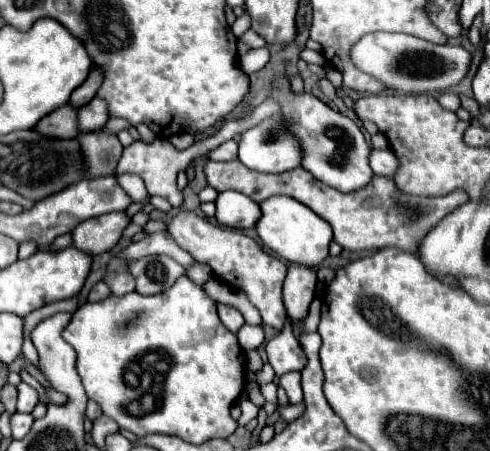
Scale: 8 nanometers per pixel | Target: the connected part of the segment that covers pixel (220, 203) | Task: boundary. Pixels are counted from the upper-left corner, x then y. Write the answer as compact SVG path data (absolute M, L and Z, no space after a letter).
M223 191L217 197L217 221L233 229L255 227L261 217L261 207L251 197L239 191Z

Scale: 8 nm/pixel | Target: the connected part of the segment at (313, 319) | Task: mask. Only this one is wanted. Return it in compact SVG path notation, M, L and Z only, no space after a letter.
M315 299L309 307L309 315L305 319L305 323L301 325L303 329L301 331L317 331L317 325L319 325L319 311L321 311L321 301Z

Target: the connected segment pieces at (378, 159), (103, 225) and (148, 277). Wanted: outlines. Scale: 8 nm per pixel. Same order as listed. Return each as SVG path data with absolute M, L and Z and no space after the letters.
M373 149L369 159L371 159L371 169L375 175L393 177L399 169L399 159L391 149Z
M125 211L87 219L81 225L77 225L77 229L73 229L73 247L93 255L105 253L119 243L129 223L131 217Z
M147 255L131 263L129 269L137 281L135 291L141 295L161 293L185 275L185 269L169 255Z

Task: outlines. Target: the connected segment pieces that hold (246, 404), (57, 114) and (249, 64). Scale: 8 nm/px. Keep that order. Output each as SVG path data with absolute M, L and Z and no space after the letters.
M241 397L241 399L239 399L239 407L241 407L241 411L243 411L243 413L241 413L241 417L239 417L239 421L237 421L237 423L239 423L241 427L245 427L251 419L255 419L255 417L257 417L259 407L257 407L257 405L253 405L253 403L249 401L249 397Z
M71 103L57 107L53 113L43 117L35 125L35 129L49 137L61 137L61 139L77 137L77 107L73 107Z
M261 47L261 49L251 49L247 55L241 55L239 57L239 65L245 69L247 75L263 69L269 61L269 51L267 47Z

